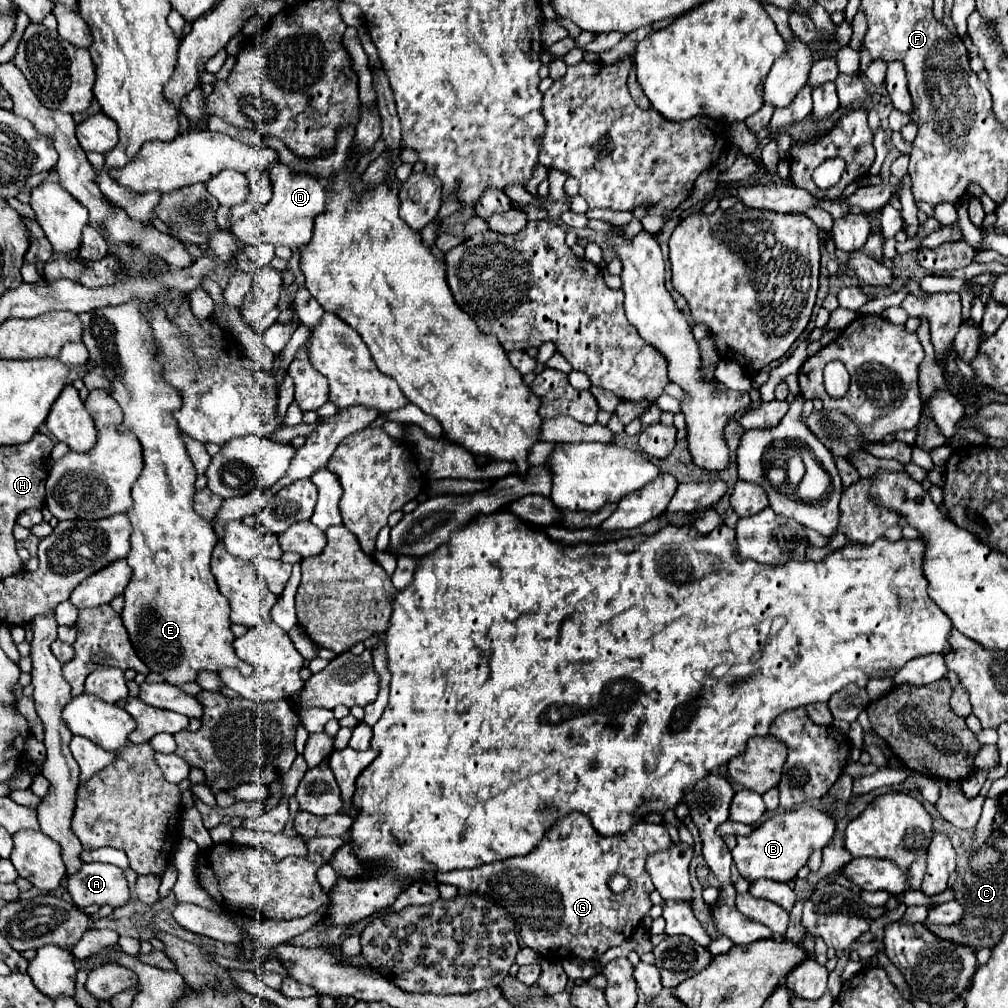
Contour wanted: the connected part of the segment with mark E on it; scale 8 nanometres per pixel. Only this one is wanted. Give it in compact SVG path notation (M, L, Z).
M130 301L116 307L96 309L92 313L82 313L80 321L84 323L82 343L86 345L90 359L98 363L108 379L112 381L112 397L120 403L124 411L122 431L130 429L144 449L144 469L132 487L134 505L126 513L132 521L132 551L128 555L128 565L132 567L132 579L124 591L126 603L122 611L122 621L128 629L130 641L138 657L148 665L150 671L162 673L164 681L170 685L184 685L196 681L198 673L212 671L218 673L224 667L234 667L242 675L248 675L252 667L238 659L232 647L234 635L230 631L230 609L226 597L220 595L214 575L210 571L210 557L218 543L218 537L212 525L200 517L192 509L194 497L194 481L196 471L186 453L186 447L180 439L180 429L172 421L172 411L180 407L180 393L172 389L160 375L160 363L156 361L156 349L152 343L152 335L144 317L140 317L142 301Z

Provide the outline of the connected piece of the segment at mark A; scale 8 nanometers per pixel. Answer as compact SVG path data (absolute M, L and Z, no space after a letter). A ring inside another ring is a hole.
M84 863L76 875L66 879L66 889L80 909L86 905L124 907L130 901L124 871L108 863Z

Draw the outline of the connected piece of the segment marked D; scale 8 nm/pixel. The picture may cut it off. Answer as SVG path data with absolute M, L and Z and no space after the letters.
M280 161L270 165L270 179L274 181L274 197L268 201L268 205L264 205L256 213L250 213L250 215L238 219L236 223L232 223L230 231L238 237L240 243L286 245L292 251L296 251L296 249L308 245L308 241L312 239L314 219L316 219L316 215L320 215L326 209L324 207L326 191L324 191L324 187L320 187L318 179L312 175L306 175L306 173L290 175L288 167L284 167L284 163L280 163Z

